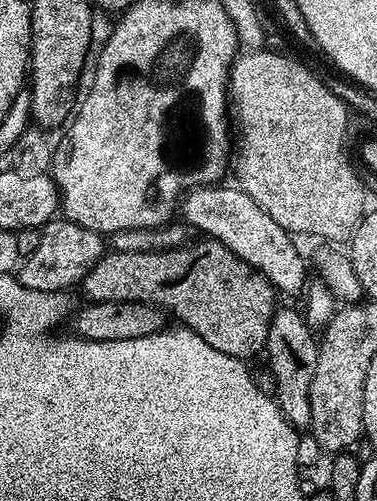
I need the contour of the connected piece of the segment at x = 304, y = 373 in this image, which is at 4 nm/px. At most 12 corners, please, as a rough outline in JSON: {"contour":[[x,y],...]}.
{"contour":[[277,308],[266,358],[280,414],[310,426],[318,341],[299,308]]}

